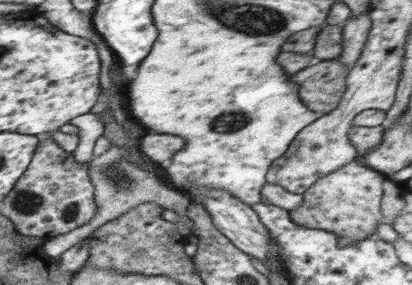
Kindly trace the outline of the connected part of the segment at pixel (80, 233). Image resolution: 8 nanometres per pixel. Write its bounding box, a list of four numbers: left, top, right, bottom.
[42,143,193,259]

